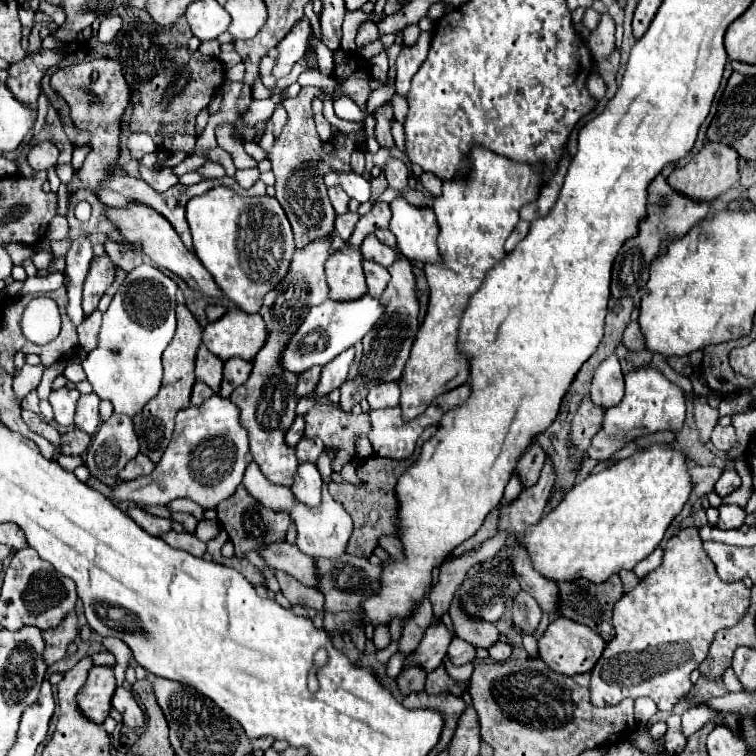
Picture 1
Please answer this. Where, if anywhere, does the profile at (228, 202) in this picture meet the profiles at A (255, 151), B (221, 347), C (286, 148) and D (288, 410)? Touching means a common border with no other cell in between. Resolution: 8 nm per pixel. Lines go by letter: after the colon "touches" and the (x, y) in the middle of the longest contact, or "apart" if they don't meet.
A: apart
B: touches (245, 310)
C: touches (287, 219)
D: touches (280, 281)

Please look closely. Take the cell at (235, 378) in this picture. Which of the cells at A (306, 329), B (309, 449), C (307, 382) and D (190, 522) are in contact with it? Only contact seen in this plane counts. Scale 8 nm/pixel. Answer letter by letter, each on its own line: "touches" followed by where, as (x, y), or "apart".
A: apart
B: apart
C: apart
D: apart

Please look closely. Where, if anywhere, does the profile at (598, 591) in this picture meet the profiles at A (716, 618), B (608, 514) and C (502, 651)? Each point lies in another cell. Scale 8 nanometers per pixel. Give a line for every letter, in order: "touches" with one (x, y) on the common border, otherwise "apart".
A: touches (611, 618)
B: touches (587, 579)
C: apart

